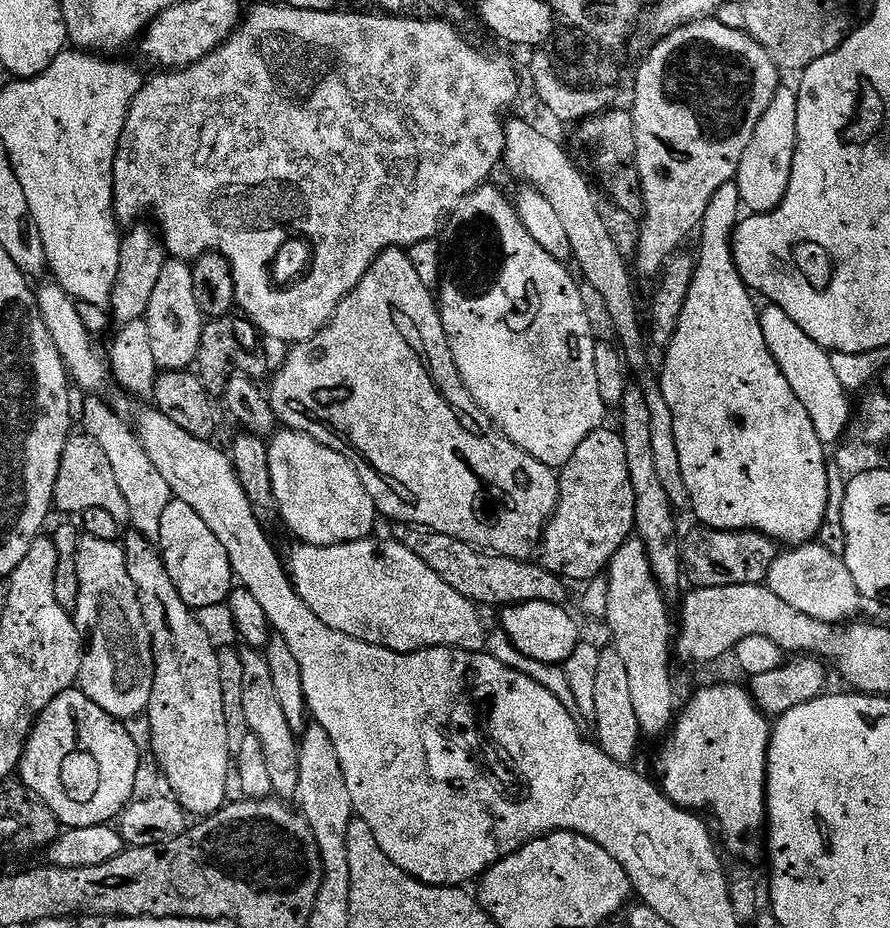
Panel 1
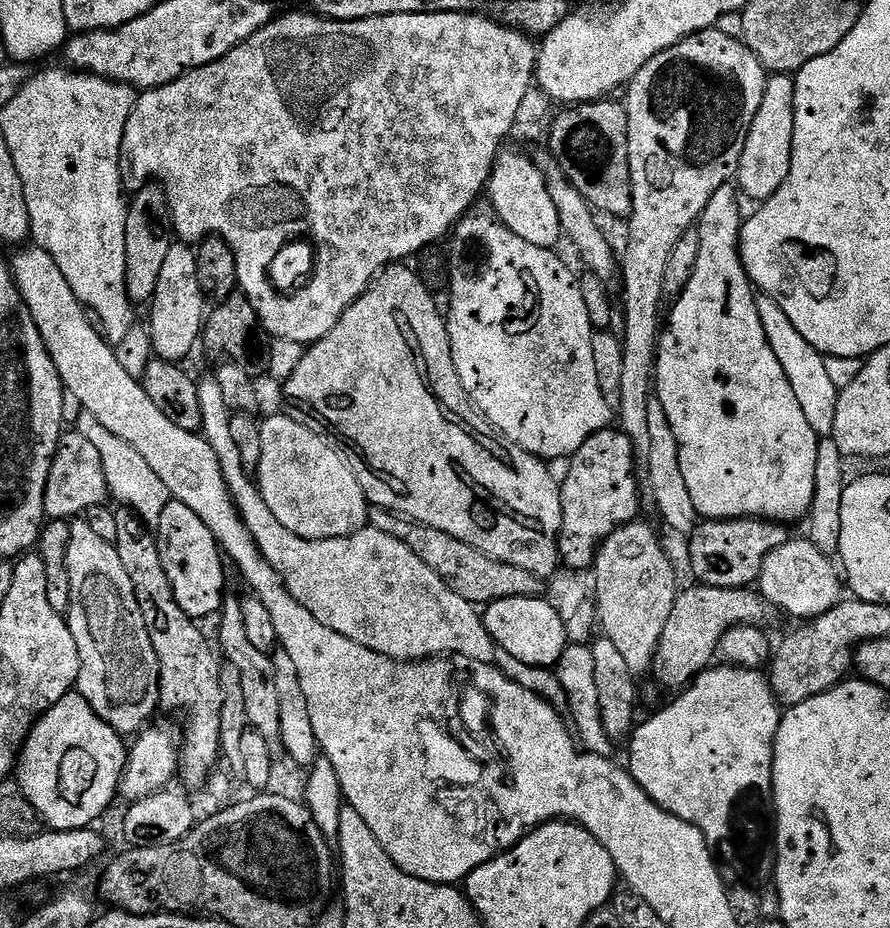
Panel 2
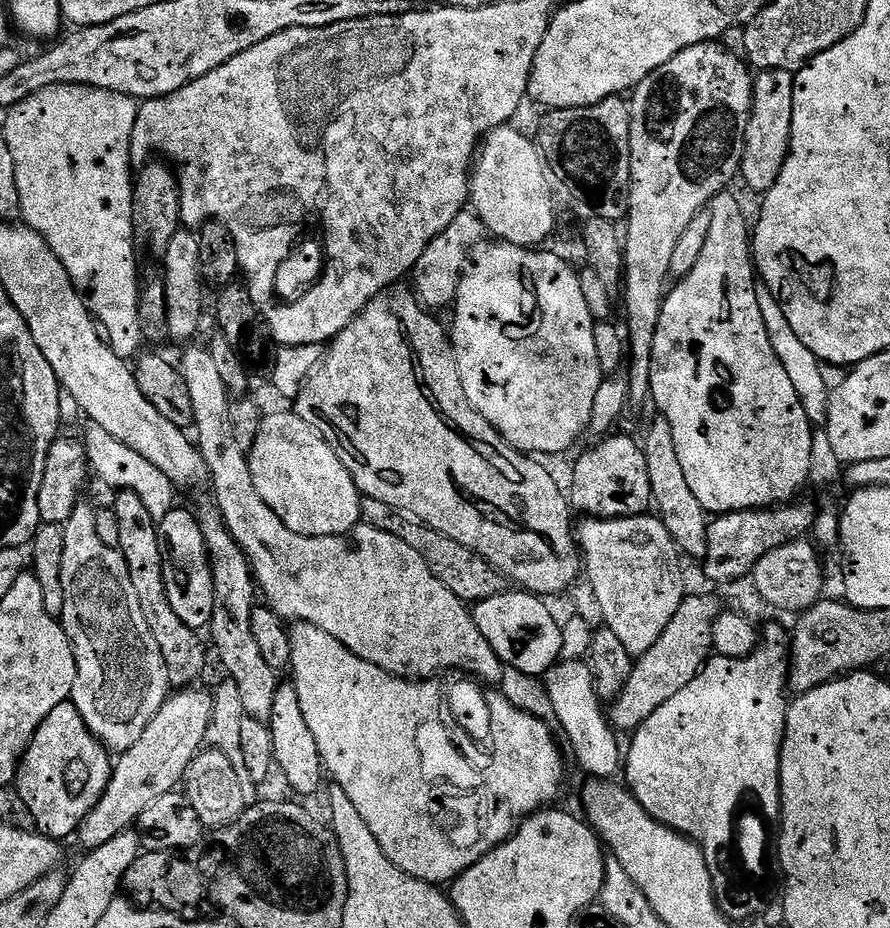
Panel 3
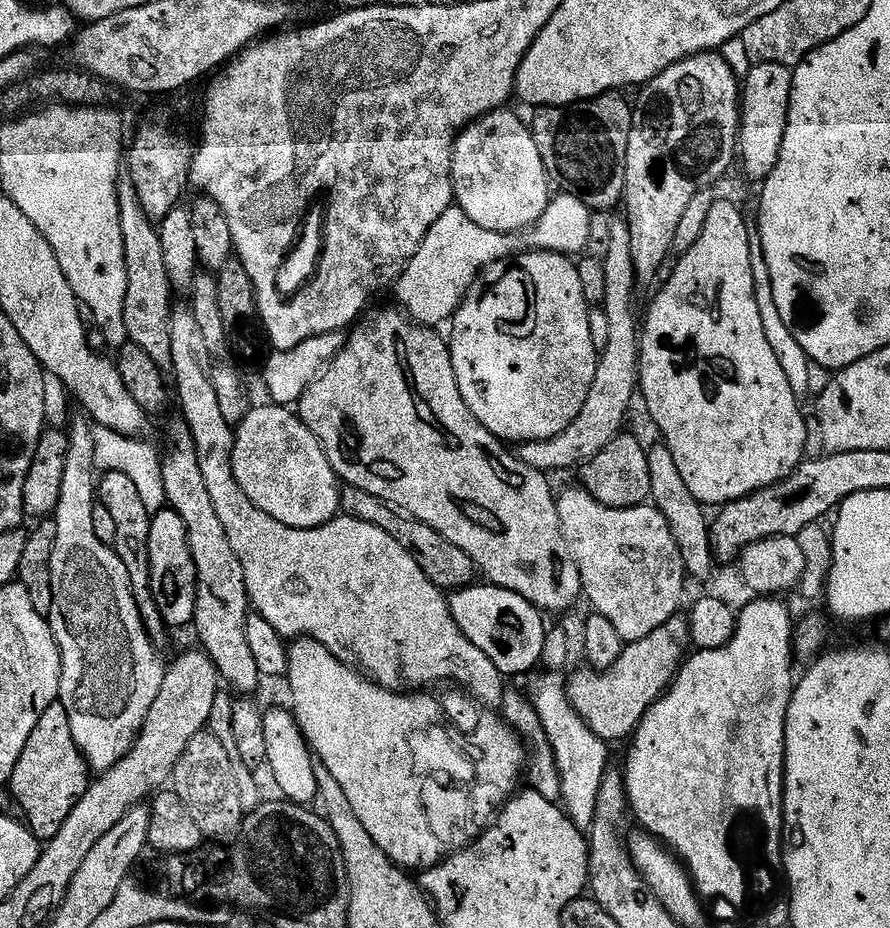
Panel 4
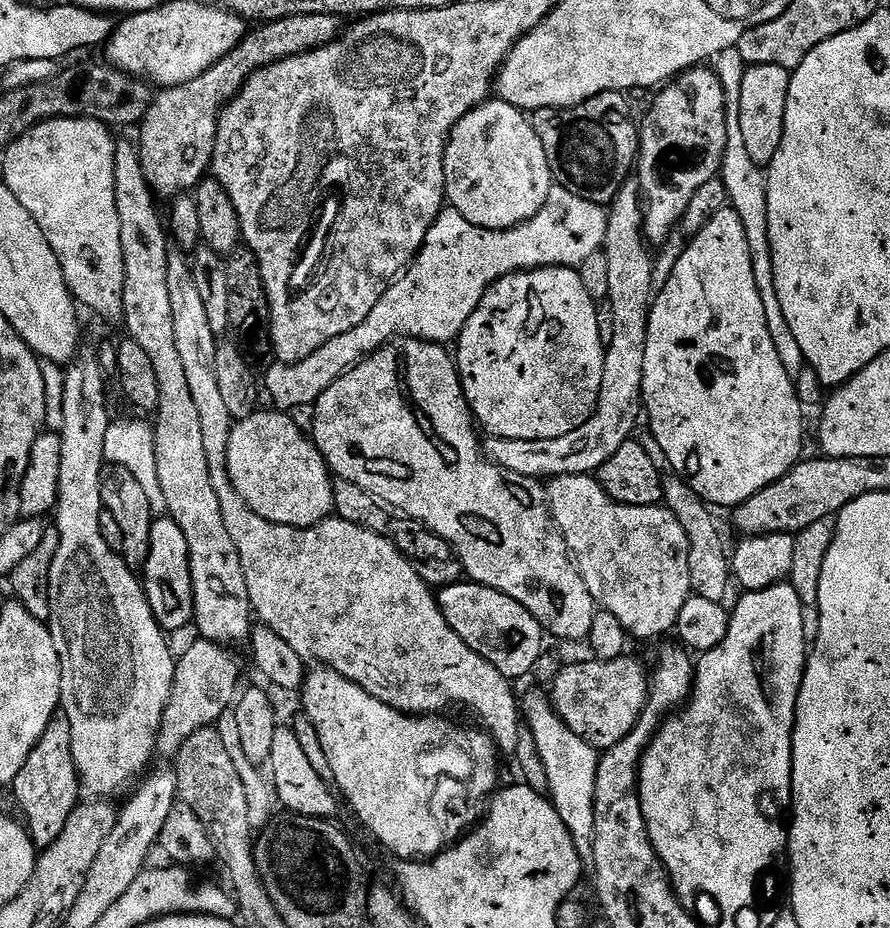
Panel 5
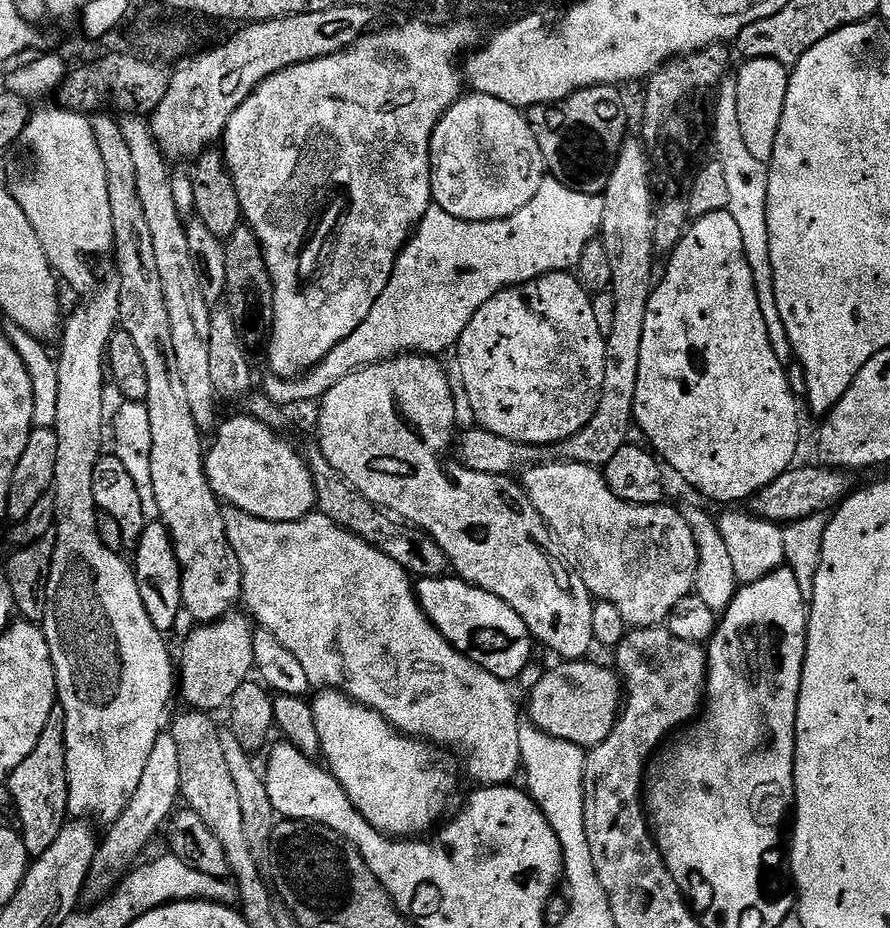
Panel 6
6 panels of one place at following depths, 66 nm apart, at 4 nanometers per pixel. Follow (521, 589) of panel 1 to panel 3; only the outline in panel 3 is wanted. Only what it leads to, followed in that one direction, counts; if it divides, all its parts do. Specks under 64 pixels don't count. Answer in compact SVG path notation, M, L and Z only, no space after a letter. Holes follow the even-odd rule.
M364 496L360 501L360 515L363 523L374 526L378 530L386 530L386 534L394 534L398 538L402 538L402 542L406 542L406 546L411 546L414 550L418 550L418 554L422 554L426 566L430 566L430 574L434 574L434 578L438 578L438 582L442 582L442 586L449 588L459 600L475 602L486 598L494 598L498 593L505 591L505 577L501 576L500 571L493 564L481 558L477 552L462 546L462 542L454 542L454 538L446 538L446 534L442 534L438 530L427 528L422 523L408 522L412 524L404 524L405 517L397 509L391 508L386 502L378 502L378 498Z

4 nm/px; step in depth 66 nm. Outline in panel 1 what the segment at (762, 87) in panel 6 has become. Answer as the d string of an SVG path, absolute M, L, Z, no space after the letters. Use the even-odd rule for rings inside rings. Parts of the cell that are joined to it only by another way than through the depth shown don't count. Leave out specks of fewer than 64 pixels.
M782 86L774 94L770 106L758 118L758 126L754 126L754 134L746 146L746 154L742 154L740 165L736 171L735 184L740 191L740 203L749 213L759 214L762 212L773 212L774 209L786 198L786 186L790 186L790 174L794 166L794 150L798 138L798 98L796 88Z

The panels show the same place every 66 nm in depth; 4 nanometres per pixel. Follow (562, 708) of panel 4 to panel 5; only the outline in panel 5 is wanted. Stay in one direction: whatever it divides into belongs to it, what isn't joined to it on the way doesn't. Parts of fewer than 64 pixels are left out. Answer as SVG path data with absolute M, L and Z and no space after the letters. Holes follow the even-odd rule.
M532 686L528 696L532 700L523 701L522 716L526 726L532 731L534 742L538 746L538 754L542 758L542 766L546 770L548 783L547 795L553 806L558 810L562 822L566 822L566 830L574 840L581 860L590 862L594 858L594 790L596 775L600 765L597 749L587 744L574 730L570 730L560 721L551 703L545 699L543 687ZM544 696L544 700L542 699Z

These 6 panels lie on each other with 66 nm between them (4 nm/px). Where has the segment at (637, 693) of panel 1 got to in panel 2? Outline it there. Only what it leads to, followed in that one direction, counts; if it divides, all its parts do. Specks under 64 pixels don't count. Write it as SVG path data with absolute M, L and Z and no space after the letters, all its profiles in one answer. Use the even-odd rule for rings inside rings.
M633 522L631 524L623 524L621 528L616 528L614 534L610 534L604 543L601 544L599 550L596 552L596 562L594 571L597 578L597 592L594 597L595 608L599 616L599 627L604 632L603 635L610 641L614 642L614 646L622 653L622 658L626 658L626 666L630 666L632 675L640 678L643 677L643 672L647 673L652 667L652 660L656 656L658 644L662 638L662 630L666 630L666 622L670 619L670 610L674 610L674 602L678 595L678 587L676 588L676 568L672 565L672 560L668 557L668 552L664 549L662 541L656 537L656 532L648 524L640 524L641 522Z

